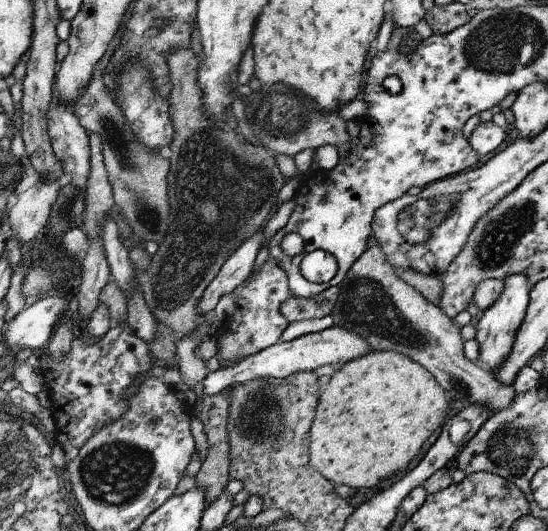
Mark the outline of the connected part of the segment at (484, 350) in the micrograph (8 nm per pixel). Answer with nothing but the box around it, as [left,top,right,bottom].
[475,275,532,373]

